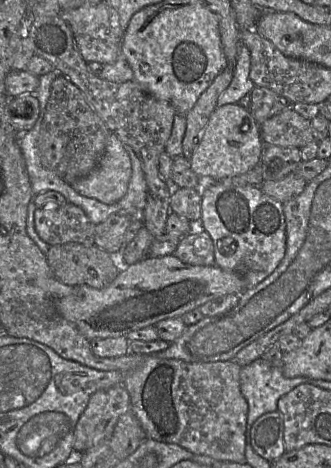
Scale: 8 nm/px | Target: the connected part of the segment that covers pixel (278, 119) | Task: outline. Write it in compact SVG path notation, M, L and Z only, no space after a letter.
M291 108L265 120L260 125L263 146L303 148L315 141L311 120L305 119Z

